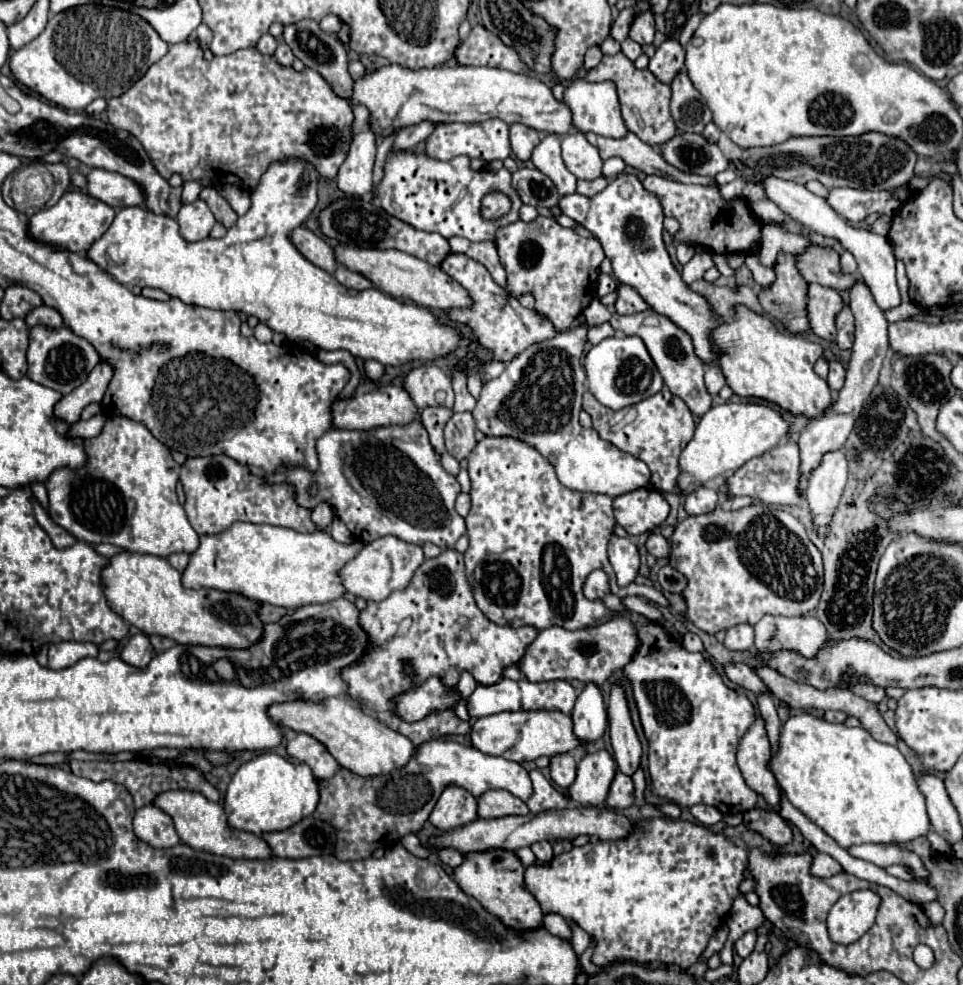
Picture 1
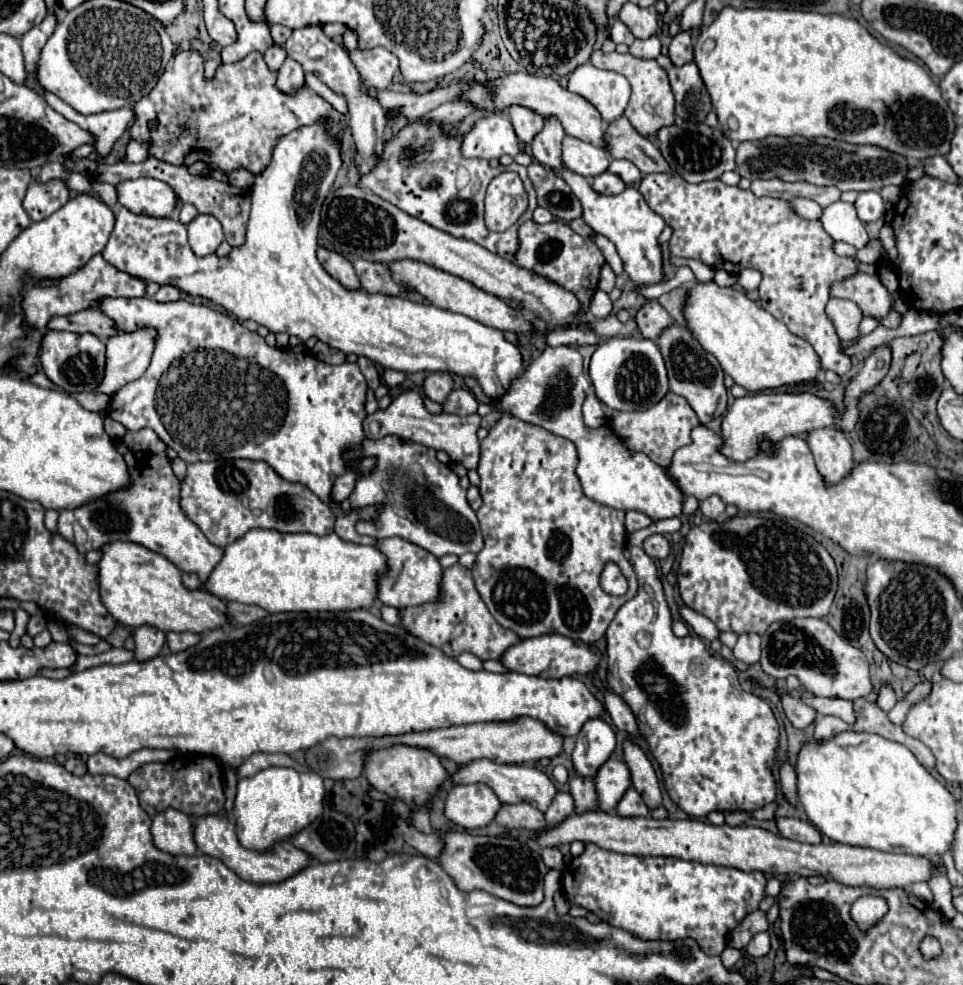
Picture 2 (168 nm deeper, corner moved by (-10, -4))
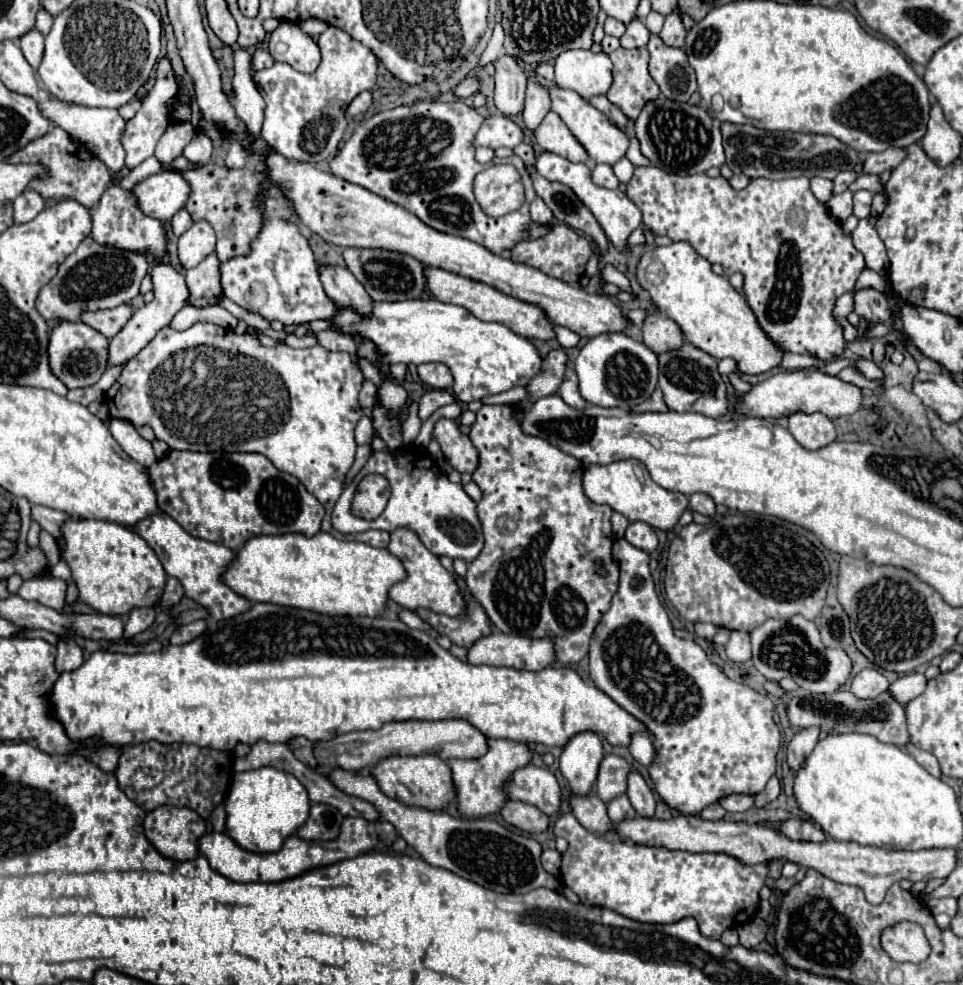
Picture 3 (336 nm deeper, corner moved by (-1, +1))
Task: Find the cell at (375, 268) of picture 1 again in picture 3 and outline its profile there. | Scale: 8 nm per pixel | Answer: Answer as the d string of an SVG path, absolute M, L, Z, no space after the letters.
M427 268L425 270L425 276L427 276L429 290L441 302L465 306L479 320L485 320L485 322L501 322L507 328L511 328L515 334L525 336L525 338L537 338L537 340L553 340L555 338L553 324L549 322L547 314L539 306L535 306L535 304L529 304L529 302L523 302L519 298L507 296L507 294L499 292L497 288L493 288L489 284L483 284L483 282L477 282L477 280L471 280L471 278L459 276L455 272L441 270L441 268Z

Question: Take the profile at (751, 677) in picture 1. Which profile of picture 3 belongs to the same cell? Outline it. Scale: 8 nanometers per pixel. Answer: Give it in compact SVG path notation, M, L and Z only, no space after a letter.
M837 690L835 694L815 694L815 698L793 698L789 700L789 710L787 710L789 722L799 728L807 726L819 726L825 734L841 734L841 732L859 732L859 734L869 734L875 736L881 742L895 744L905 748L909 742L907 734L907 724L905 724L905 706L897 702L889 690L879 694L877 698L857 698L849 690Z

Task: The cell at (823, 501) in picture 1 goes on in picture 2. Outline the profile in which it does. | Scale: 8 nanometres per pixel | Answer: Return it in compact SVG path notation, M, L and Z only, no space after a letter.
M814 429L808 433L808 445L812 449L816 467L820 475L824 475L824 483L832 487L832 483L840 483L848 471L852 471L854 455L846 435L838 429Z

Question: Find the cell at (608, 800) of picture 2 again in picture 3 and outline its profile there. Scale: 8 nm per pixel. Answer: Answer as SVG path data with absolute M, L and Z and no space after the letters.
M609 754L603 758L599 776L597 776L597 796L603 802L609 802L617 798L619 794L625 794L627 790L627 774L631 772L631 766L625 758L619 758L615 754Z

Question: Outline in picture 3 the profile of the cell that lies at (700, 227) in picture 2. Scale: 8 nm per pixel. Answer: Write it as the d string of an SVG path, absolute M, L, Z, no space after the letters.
M645 166L635 168L635 174L627 184L627 196L641 210L643 224L655 236L669 236L673 242L687 240L711 264L721 264L725 274L743 274L747 304L761 330L775 346L787 352L807 354L823 362L837 360L843 354L843 328L835 320L833 308L841 294L853 290L861 270L865 268L865 260L863 254L855 250L851 236L841 230L841 222L827 218L827 208L811 194L807 178L753 178L747 188L733 190L721 176L679 176L667 174L657 166Z

